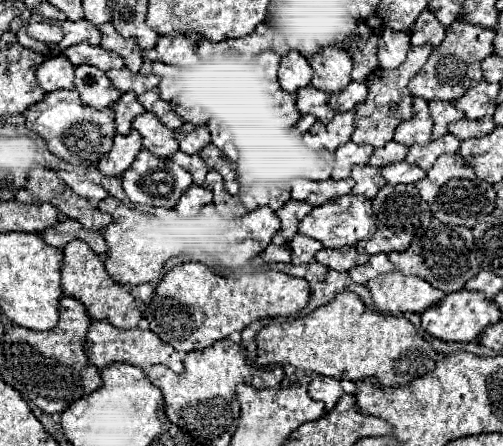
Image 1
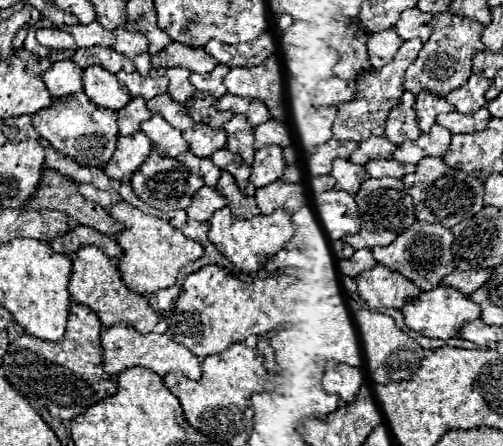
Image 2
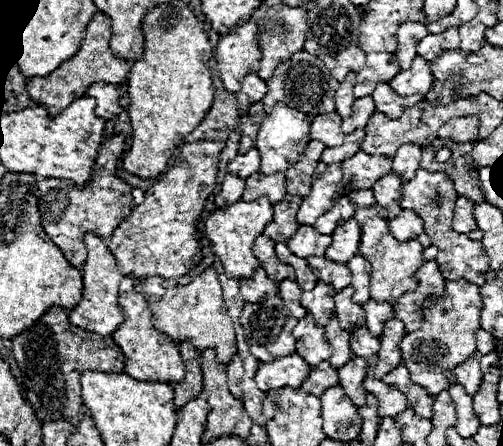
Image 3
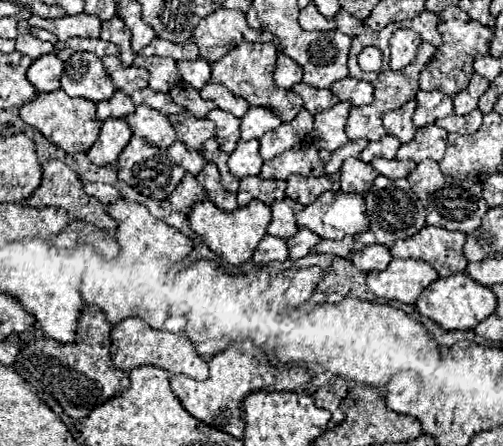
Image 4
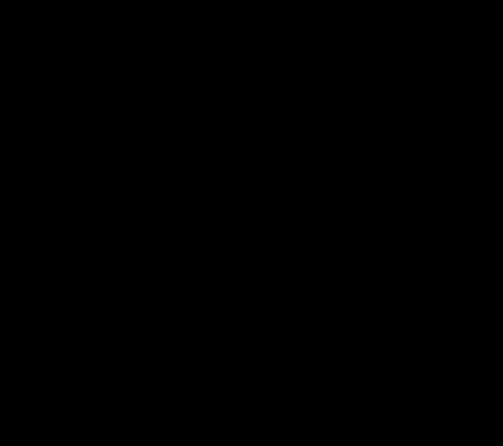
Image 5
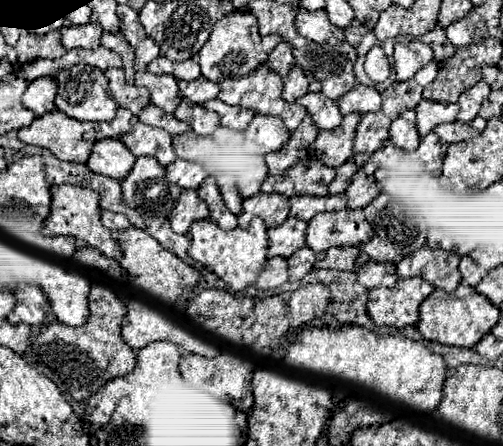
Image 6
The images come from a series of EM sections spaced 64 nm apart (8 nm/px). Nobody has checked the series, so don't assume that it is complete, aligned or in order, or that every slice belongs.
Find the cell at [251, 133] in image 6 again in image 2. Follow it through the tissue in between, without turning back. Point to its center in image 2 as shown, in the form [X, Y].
[270, 134]

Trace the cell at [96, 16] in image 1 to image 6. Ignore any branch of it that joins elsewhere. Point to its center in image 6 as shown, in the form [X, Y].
[104, 11]

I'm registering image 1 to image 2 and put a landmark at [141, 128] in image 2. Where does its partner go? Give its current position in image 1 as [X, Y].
[133, 123]

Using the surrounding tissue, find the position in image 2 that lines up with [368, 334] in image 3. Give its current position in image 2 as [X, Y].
[191, 82]

